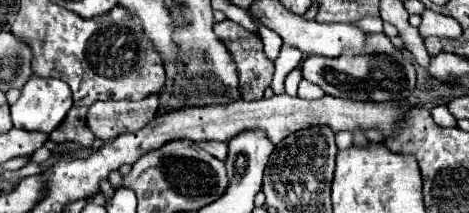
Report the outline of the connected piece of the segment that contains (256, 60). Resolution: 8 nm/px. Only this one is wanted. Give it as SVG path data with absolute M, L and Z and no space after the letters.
M231 20L215 22L213 30L215 36L225 44L237 66L241 98L261 98L265 88L269 88L273 76L273 62L265 56L261 38Z

